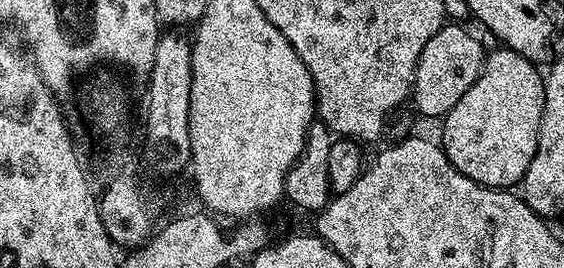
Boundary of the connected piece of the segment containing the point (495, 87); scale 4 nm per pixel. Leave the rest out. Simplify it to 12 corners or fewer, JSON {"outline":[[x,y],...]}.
{"outline":[[504,46],[440,121],[459,174],[512,189],[535,158],[545,82]]}

